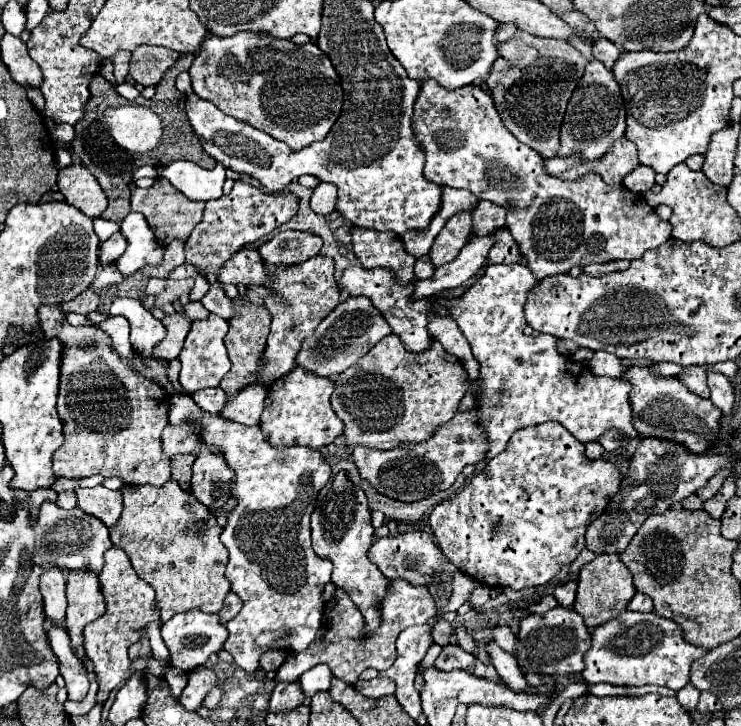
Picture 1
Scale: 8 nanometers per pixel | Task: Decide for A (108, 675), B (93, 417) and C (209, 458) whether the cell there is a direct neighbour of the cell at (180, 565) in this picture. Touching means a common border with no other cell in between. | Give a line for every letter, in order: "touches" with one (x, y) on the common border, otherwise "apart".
A: touches (141, 578)
B: touches (147, 484)
C: touches (200, 502)

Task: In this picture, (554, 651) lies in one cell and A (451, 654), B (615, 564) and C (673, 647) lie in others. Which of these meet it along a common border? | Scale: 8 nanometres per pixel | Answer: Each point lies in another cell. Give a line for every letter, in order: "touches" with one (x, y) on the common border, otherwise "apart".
A: apart
B: touches (582, 619)
C: touches (585, 652)

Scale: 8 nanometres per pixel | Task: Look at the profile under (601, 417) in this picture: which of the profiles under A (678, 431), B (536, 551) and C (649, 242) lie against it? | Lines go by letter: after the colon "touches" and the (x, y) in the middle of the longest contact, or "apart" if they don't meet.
A: touches (631, 404)
B: touches (540, 424)
C: touches (530, 271)

